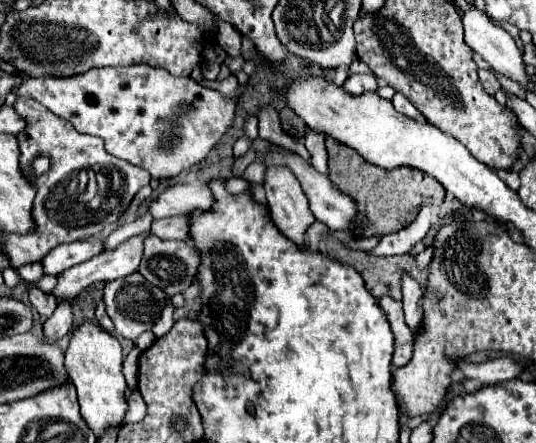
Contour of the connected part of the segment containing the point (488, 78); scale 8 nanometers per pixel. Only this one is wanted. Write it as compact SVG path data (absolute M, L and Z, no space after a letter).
M479 69L479 79L481 79L481 83L483 83L483 87L485 87L485 91L489 95L495 95L495 91L501 87L497 77L491 71L487 71L487 69Z

